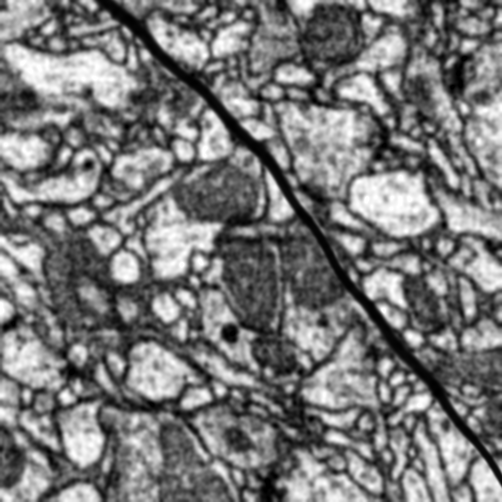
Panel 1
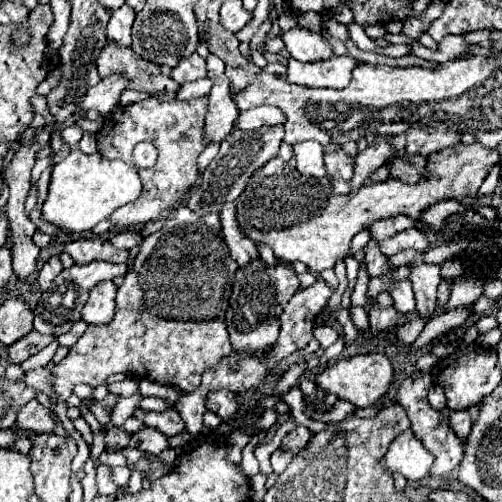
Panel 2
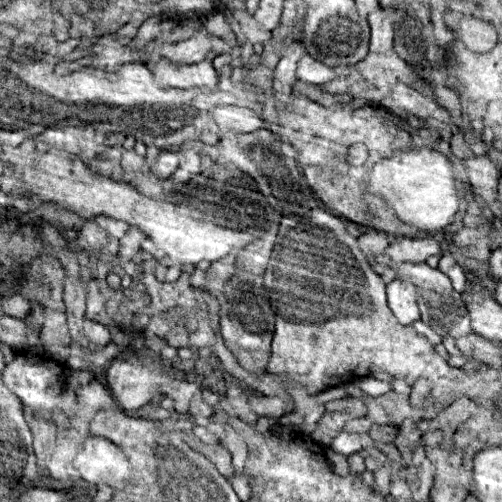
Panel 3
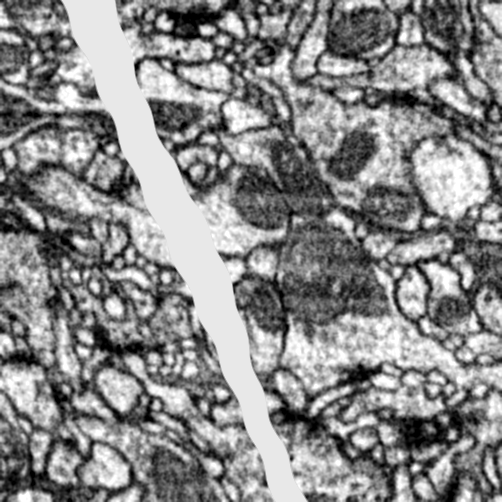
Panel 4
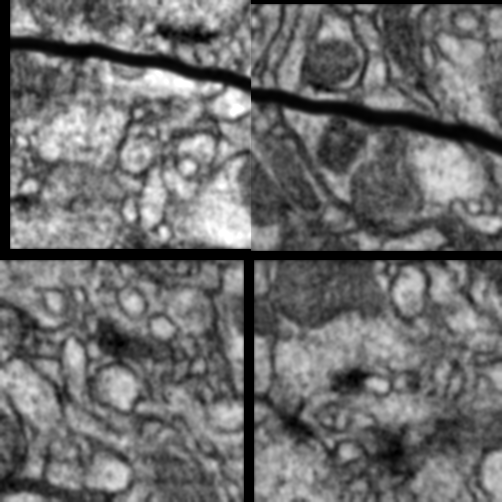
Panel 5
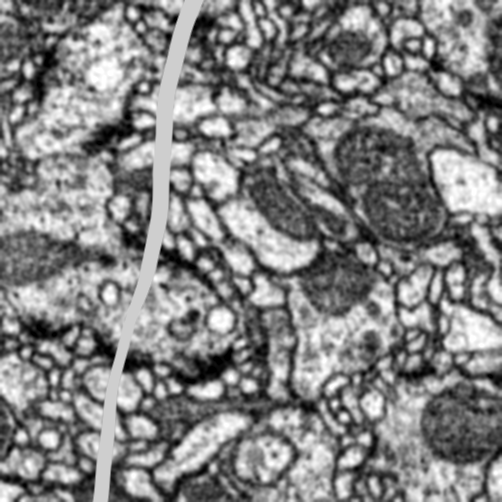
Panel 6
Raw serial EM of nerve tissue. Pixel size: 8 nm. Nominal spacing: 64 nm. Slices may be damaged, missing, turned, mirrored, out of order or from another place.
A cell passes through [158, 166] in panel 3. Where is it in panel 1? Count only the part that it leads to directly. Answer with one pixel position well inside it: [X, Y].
[135, 171]

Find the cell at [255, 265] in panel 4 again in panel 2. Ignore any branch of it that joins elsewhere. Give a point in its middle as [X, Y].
[242, 249]

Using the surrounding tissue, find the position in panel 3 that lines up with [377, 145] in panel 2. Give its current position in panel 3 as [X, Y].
[124, 145]

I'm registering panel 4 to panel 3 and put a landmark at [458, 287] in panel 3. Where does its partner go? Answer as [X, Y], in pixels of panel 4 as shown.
[467, 284]

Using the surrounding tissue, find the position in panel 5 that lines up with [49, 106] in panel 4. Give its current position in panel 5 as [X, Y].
[84, 81]

